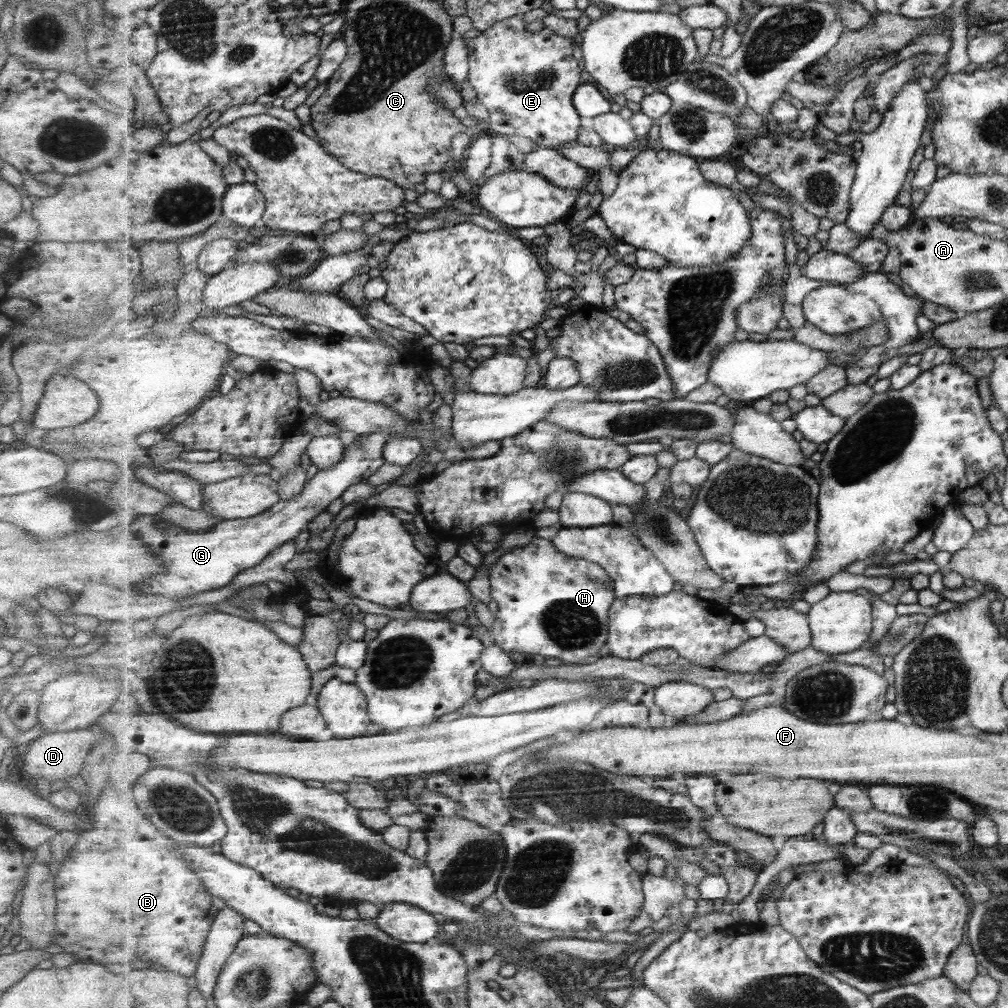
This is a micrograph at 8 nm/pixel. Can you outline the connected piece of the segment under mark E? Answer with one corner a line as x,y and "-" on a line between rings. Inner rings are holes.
516,14
507,20
502,20
501,22
496,22
489,30
483,31
479,36
475,38
468,39
467,50
469,50
469,83
471,84
473,90
477,94
477,98
485,104
490,112
490,129
494,134
501,135
521,135
530,138
537,145
543,147
551,147
556,149
565,143
574,143
578,140
579,131
582,129
581,117
579,111
574,105
574,94
577,89
582,85
581,74
583,74
583,68
579,64
579,54
573,54
573,52
578,52
578,50
573,50
573,40
567,38
566,36
557,34
554,30
549,27
544,27
537,33
531,33
527,31
527,25
522,19
523,15

